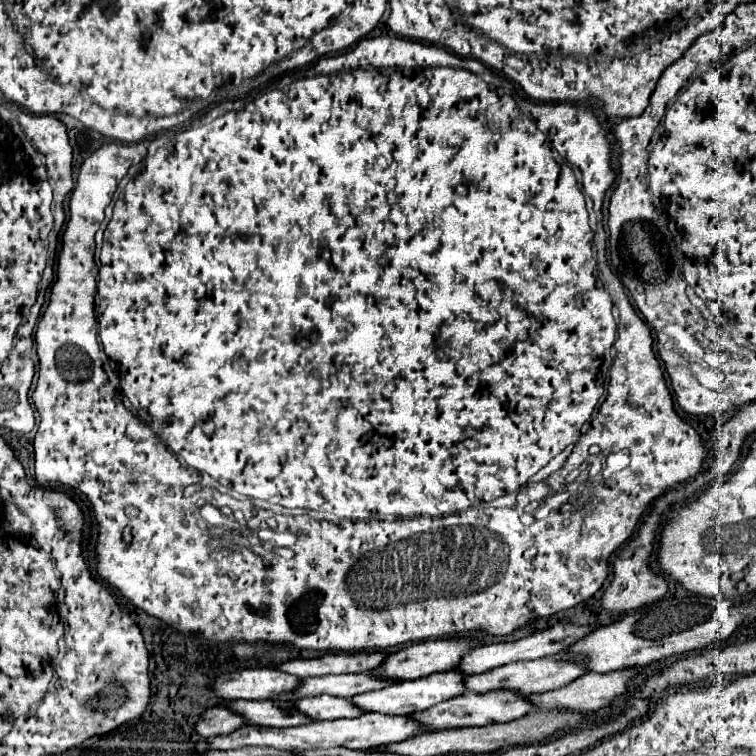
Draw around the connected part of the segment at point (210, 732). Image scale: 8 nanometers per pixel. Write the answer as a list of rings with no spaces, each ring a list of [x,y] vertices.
[[[218,706],[218,708],[208,708],[200,714],[200,718],[194,724],[194,732],[202,738],[208,738],[208,736],[230,734],[240,726],[244,726],[244,720],[240,716]]]

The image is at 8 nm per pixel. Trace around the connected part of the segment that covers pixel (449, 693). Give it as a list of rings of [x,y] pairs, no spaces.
[[[436,672],[432,676],[424,676],[424,678],[418,678],[418,680],[408,680],[408,682],[396,682],[388,688],[382,688],[382,690],[376,690],[376,692],[364,692],[360,696],[354,696],[350,698],[352,704],[356,704],[356,708],[360,708],[362,712],[380,712],[380,714],[400,714],[400,716],[406,716],[406,714],[412,714],[416,710],[426,710],[438,702],[444,702],[448,698],[454,698],[454,696],[460,696],[464,694],[464,676],[460,672]]]

